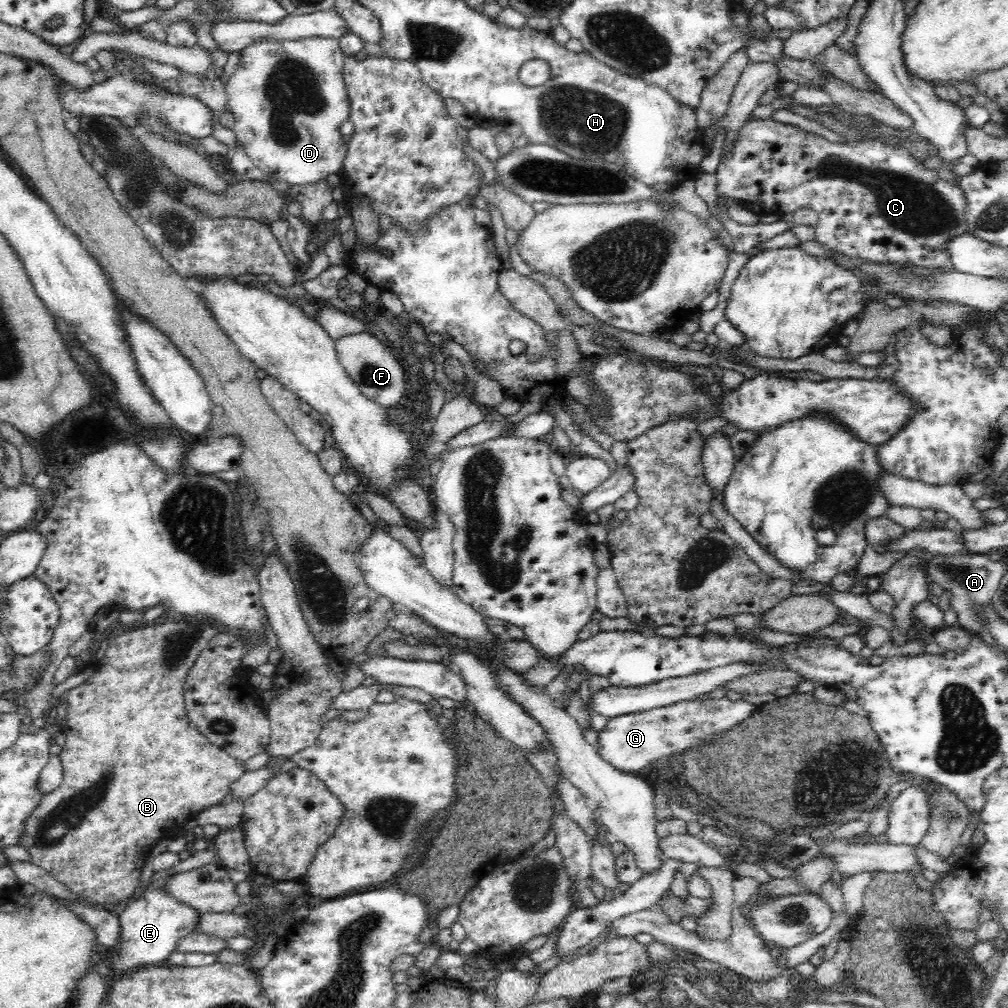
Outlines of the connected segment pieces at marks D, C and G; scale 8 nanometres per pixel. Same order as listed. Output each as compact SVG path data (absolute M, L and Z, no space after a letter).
M306 36L306 38L298 38L299 40L282 40L270 41L267 38L258 38L254 42L250 42L242 51L237 54L238 62L236 68L225 84L225 91L228 97L228 111L233 113L235 117L235 125L233 132L244 145L244 150L248 153L250 160L266 175L286 182L290 185L307 185L322 179L330 174L338 173L342 160L346 156L346 142L340 136L339 127L348 120L348 110L350 110L350 99L346 96L344 82L344 60L345 56L340 51L339 42L336 38L326 38L325 36Z
M771 118L748 121L734 136L732 148L720 156L720 161L715 170L717 192L720 198L734 198L741 205L754 212L759 217L765 214L784 215L786 212L794 212L796 209L812 209L818 215L818 226L815 228L815 239L824 247L830 250L841 252L849 258L859 258L878 264L878 262L891 262L899 266L920 266L920 268L939 268L949 266L948 255L944 253L942 244L948 242L954 236L968 233L968 225L964 219L964 193L955 188L948 181L938 175L938 171L928 170L922 163L914 161L912 155L900 149L894 149L878 141L856 142L856 145L842 145L842 143L828 142L824 137L815 133L798 129L790 124L786 125Z
M725 696L711 701L684 701L667 707L653 708L636 714L625 714L608 719L596 736L598 755L617 771L636 774L652 760L664 756L675 757L700 744L710 742L720 732L736 726L755 709L748 701L730 701Z

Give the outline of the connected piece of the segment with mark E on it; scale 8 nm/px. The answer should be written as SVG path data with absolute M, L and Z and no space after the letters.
M146 890L130 900L119 918L119 940L110 956L108 970L126 975L146 967L162 966L163 961L176 951L177 943L197 926L199 914L177 902L163 890Z

